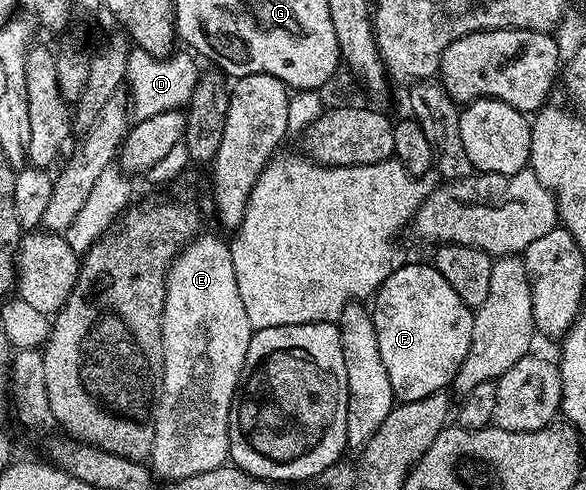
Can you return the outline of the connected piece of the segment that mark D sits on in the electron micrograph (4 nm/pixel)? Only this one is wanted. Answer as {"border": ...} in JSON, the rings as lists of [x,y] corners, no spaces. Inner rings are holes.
{"border":[[[136,48],[130,51],[125,86],[128,90],[130,113],[136,121],[150,119],[151,116],[182,109],[188,105],[201,70],[197,68],[197,60],[190,53],[184,53],[175,52],[167,58],[155,58]]]}

